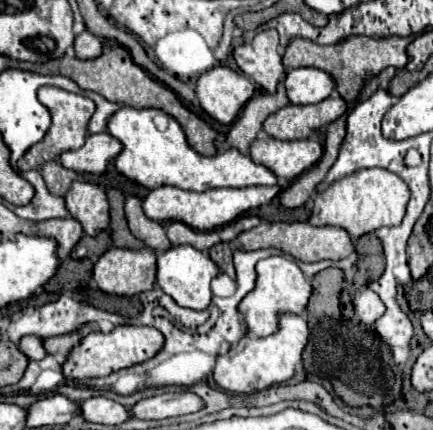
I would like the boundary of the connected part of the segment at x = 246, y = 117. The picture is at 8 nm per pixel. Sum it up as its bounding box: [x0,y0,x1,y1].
[219,83,288,155]

